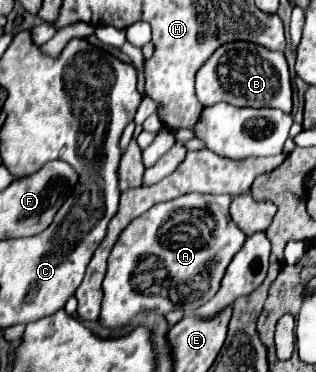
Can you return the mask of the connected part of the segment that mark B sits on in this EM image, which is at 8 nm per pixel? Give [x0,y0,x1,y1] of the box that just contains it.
[196,42,292,114]

